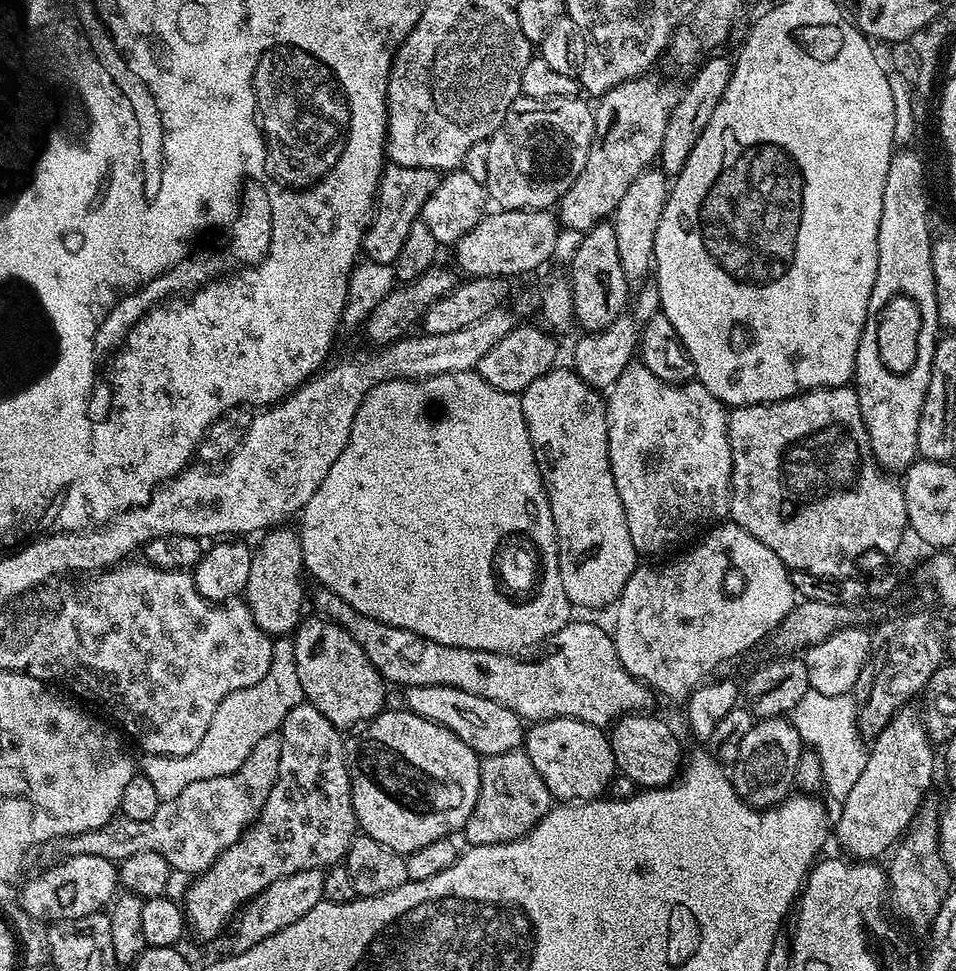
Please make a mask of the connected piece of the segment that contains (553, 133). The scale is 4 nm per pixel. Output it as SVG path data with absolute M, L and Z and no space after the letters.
M521 94L506 110L506 118L502 118L502 126L486 141L490 150L488 163L487 195L493 205L506 208L535 208L548 210L559 205L560 199L574 186L574 182L582 174L582 166L586 166L586 158L590 154L590 146L596 137L596 114L593 105L587 99L580 100L579 95L555 96L554 98L530 98Z

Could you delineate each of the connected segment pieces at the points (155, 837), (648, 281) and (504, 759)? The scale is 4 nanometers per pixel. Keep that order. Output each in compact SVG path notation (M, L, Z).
M279 735L262 738L254 750L228 776L215 776L202 782L190 782L178 798L162 800L154 818L146 822L134 822L123 818L107 820L94 830L79 832L63 841L64 852L69 856L90 854L94 858L106 858L119 862L134 854L162 854L168 867L180 872L199 874L205 872L241 834L260 817L266 798L278 778L278 762L282 758L282 742Z
M654 276L647 277L637 289L638 296L634 298L631 312L619 316L605 331L581 335L572 352L573 371L584 379L588 385L597 390L609 389L621 376L626 365L633 361L639 345L642 324L657 315L661 306L661 291Z
M517 750L506 754L485 756L480 762L480 792L476 795L470 818L463 826L462 836L465 836L469 840L467 843L472 846L514 842L530 830L534 830L534 826L538 826L538 822L542 822L542 818L546 818L546 814L553 806L552 795L546 782L542 782L542 774L538 774L538 770L534 770L534 762L530 762L530 758L524 751Z

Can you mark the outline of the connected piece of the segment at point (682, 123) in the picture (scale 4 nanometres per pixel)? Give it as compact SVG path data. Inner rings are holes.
M712 54L695 69L692 81L682 88L678 102L670 114L670 122L666 122L666 135L662 137L662 146L658 157L659 167L665 176L675 178L686 166L686 158L690 158L690 150L694 150L698 138L702 138L702 130L710 126L710 118L714 118L714 110L718 110L718 102L722 94L726 94L726 86L730 86L733 61L721 54Z

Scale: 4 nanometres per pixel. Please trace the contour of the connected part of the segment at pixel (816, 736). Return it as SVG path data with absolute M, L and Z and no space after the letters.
M813 690L808 691L806 698L790 714L792 725L798 730L801 741L818 754L821 759L822 774L826 792L842 802L854 790L862 770L866 770L866 758L869 749L865 737L860 734L856 723L856 700L851 695L830 697Z

